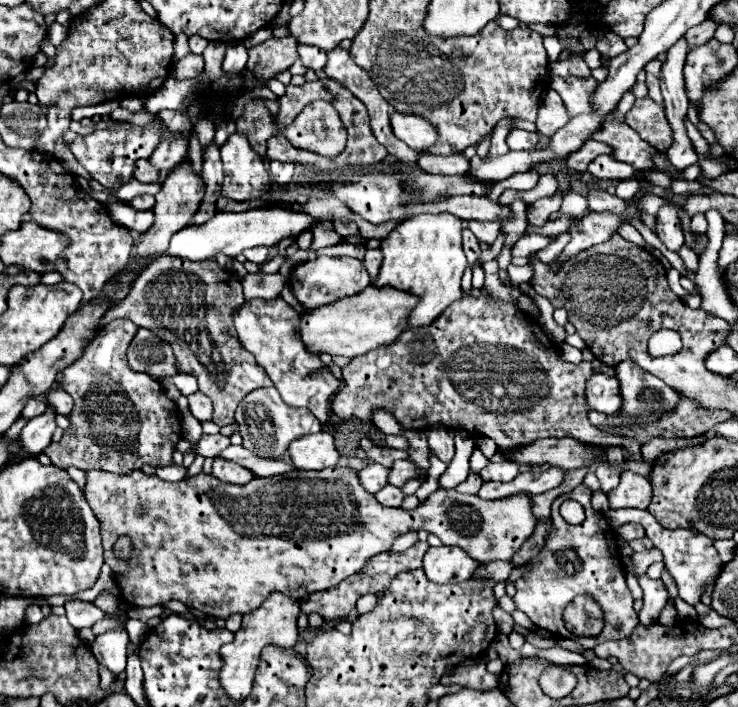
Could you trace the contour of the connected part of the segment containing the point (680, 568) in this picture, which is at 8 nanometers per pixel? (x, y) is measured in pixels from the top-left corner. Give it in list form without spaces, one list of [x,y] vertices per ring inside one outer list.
[[[608,510],[606,518],[608,518],[612,528],[618,528],[618,526],[622,526],[626,522],[638,522],[638,524],[644,526],[646,536],[652,540],[652,544],[656,548],[662,550],[666,570],[678,582],[680,598],[684,602],[692,604],[692,606],[700,602],[700,596],[702,596],[702,592],[706,588],[706,582],[720,574],[720,556],[718,556],[716,548],[712,546],[712,540],[708,536],[700,534],[698,530],[686,530],[686,528],[682,528],[682,530],[666,530],[654,520],[654,516],[650,512],[642,512],[642,510]]]

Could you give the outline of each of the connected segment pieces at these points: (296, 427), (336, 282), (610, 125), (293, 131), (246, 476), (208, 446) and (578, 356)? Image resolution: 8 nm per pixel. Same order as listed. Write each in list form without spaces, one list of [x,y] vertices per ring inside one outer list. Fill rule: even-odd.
[[[272,386],[250,392],[238,404],[236,422],[240,426],[240,436],[244,440],[242,446],[248,448],[250,452],[256,452],[256,456],[264,456],[272,460],[284,458],[292,440],[322,430],[320,422],[316,420],[316,416],[312,416],[312,412],[308,412],[308,408],[288,408],[288,404],[280,400],[280,394]]]
[[[318,256],[310,262],[306,260],[298,266],[294,266],[290,272],[290,278],[288,278],[288,286],[292,288],[292,294],[306,310],[336,302],[346,296],[354,296],[354,294],[362,292],[366,286],[370,286],[370,282],[372,280],[370,280],[364,264],[350,256]]]
[[[610,114],[604,128],[594,134],[594,140],[612,146],[616,160],[634,166],[638,172],[656,170],[652,156],[658,154],[658,150],[646,144],[646,140],[640,140],[640,136],[630,126],[618,122],[614,114]]]
[[[322,100],[308,104],[292,124],[282,128],[282,134],[292,146],[326,158],[346,148],[346,128],[332,104]]]
[[[220,458],[214,460],[212,476],[216,476],[216,478],[222,480],[222,482],[238,484],[238,486],[248,484],[248,482],[254,478],[254,474],[252,474],[250,470],[238,466],[238,464],[234,464],[234,462],[228,462],[228,460],[220,460]]]
[[[202,434],[200,442],[198,442],[198,454],[204,458],[212,458],[212,456],[218,456],[228,446],[230,446],[230,438],[222,436],[222,434],[214,434],[214,436]]]
[[[560,344],[560,352],[562,352],[562,358],[564,360],[568,360],[568,362],[574,362],[574,364],[578,364],[578,362],[582,362],[582,352],[578,350],[578,348],[574,348],[574,346],[570,346],[570,344]]]

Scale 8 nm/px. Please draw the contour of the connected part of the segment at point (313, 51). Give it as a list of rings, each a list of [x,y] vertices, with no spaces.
[[[298,46],[298,54],[300,54],[300,60],[304,62],[304,66],[308,66],[310,70],[318,72],[324,68],[326,64],[326,52],[320,50],[320,48],[312,48],[312,46]]]

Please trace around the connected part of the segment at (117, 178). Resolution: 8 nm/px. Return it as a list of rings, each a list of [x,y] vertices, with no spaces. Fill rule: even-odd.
[[[154,120],[146,128],[126,122],[114,130],[94,130],[86,138],[76,138],[70,144],[70,150],[76,156],[76,160],[86,168],[90,178],[100,182],[104,188],[116,190],[132,178],[132,168],[134,168],[136,160],[148,158],[154,152],[156,144],[160,142],[160,136],[162,136],[162,122],[160,120]]]

